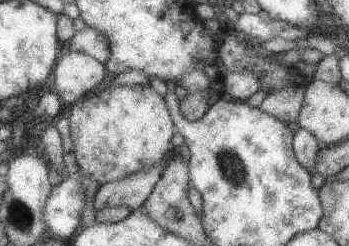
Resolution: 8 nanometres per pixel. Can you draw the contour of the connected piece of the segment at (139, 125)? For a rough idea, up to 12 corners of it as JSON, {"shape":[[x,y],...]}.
{"shape":[[147,86],[68,115],[78,173],[102,185],[163,163],[175,125]]}

